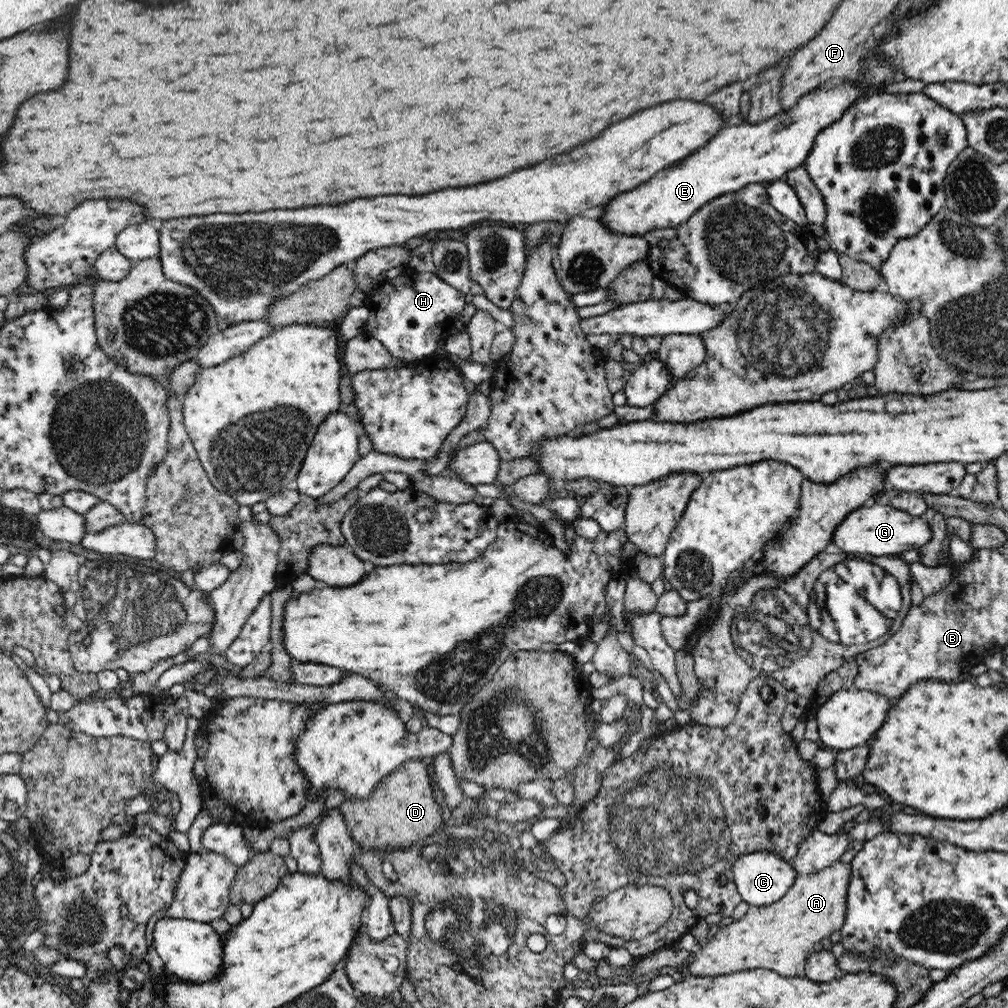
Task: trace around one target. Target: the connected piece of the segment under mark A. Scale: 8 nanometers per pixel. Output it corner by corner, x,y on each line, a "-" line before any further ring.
836,861
828,868
809,875
797,875
788,888
788,892
774,904
768,906
749,905
747,913
739,919
727,920
714,929
712,935
703,943
702,950
697,952
686,967
688,976
713,977
750,968
765,968
777,972
780,976
796,977
798,966
804,966
805,960
814,945
841,930
846,916
846,896
850,880
849,864

